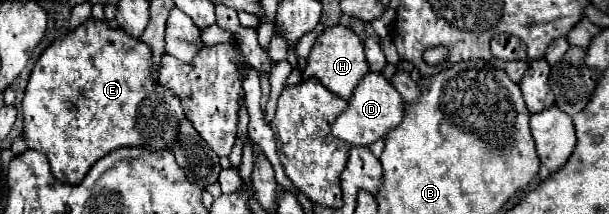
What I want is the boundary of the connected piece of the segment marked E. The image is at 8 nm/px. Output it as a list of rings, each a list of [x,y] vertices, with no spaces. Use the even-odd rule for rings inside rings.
[[[87,20],[73,32],[53,40],[39,56],[31,72],[23,98],[23,138],[27,148],[43,152],[49,160],[51,174],[65,184],[81,184],[89,168],[121,146],[143,146],[149,150],[171,148],[179,120],[185,118],[179,98],[159,82],[151,82],[151,52],[149,48],[127,36],[123,30],[113,30],[107,22]]]

